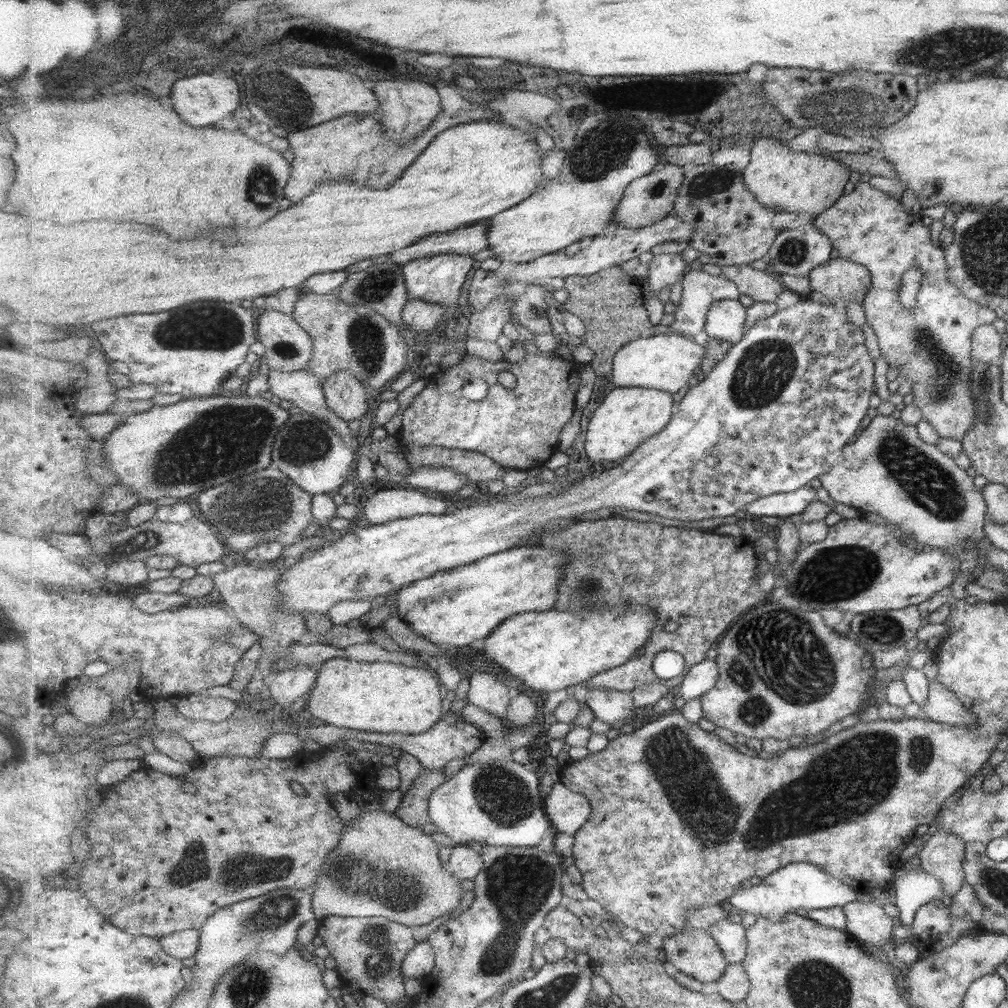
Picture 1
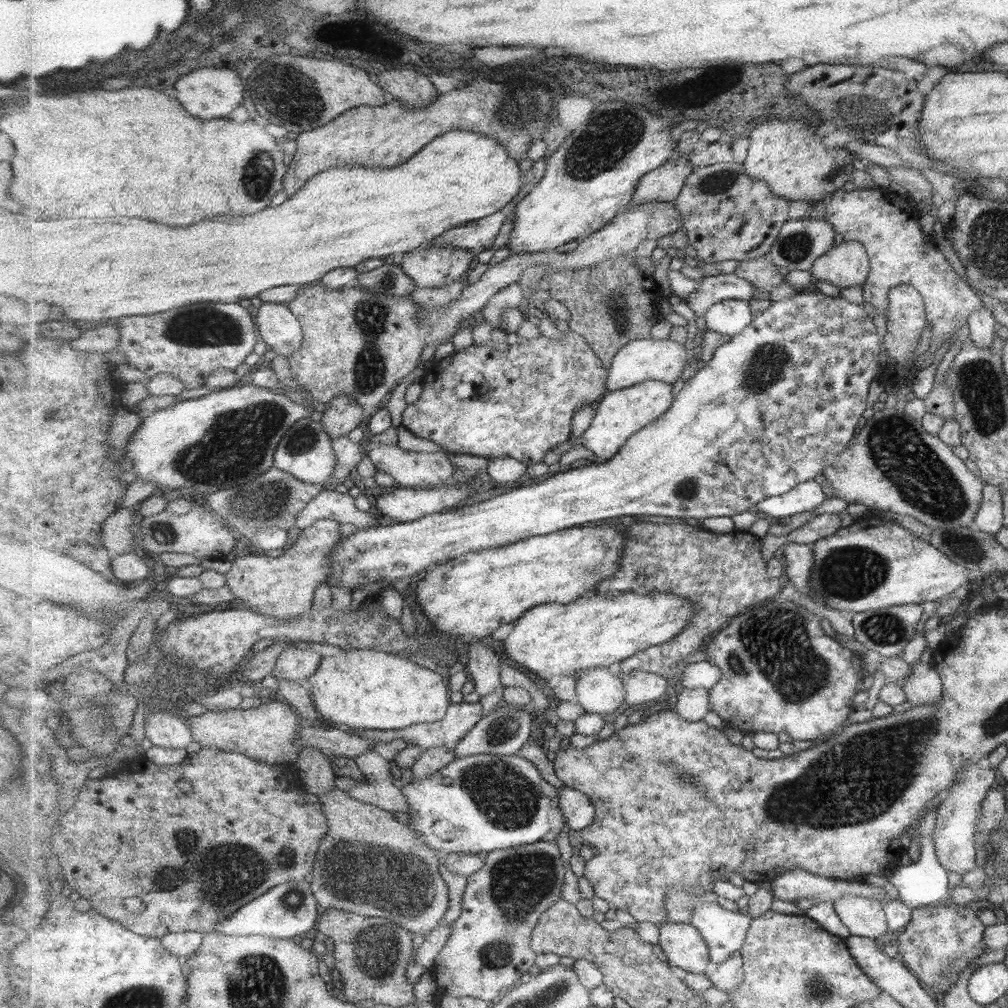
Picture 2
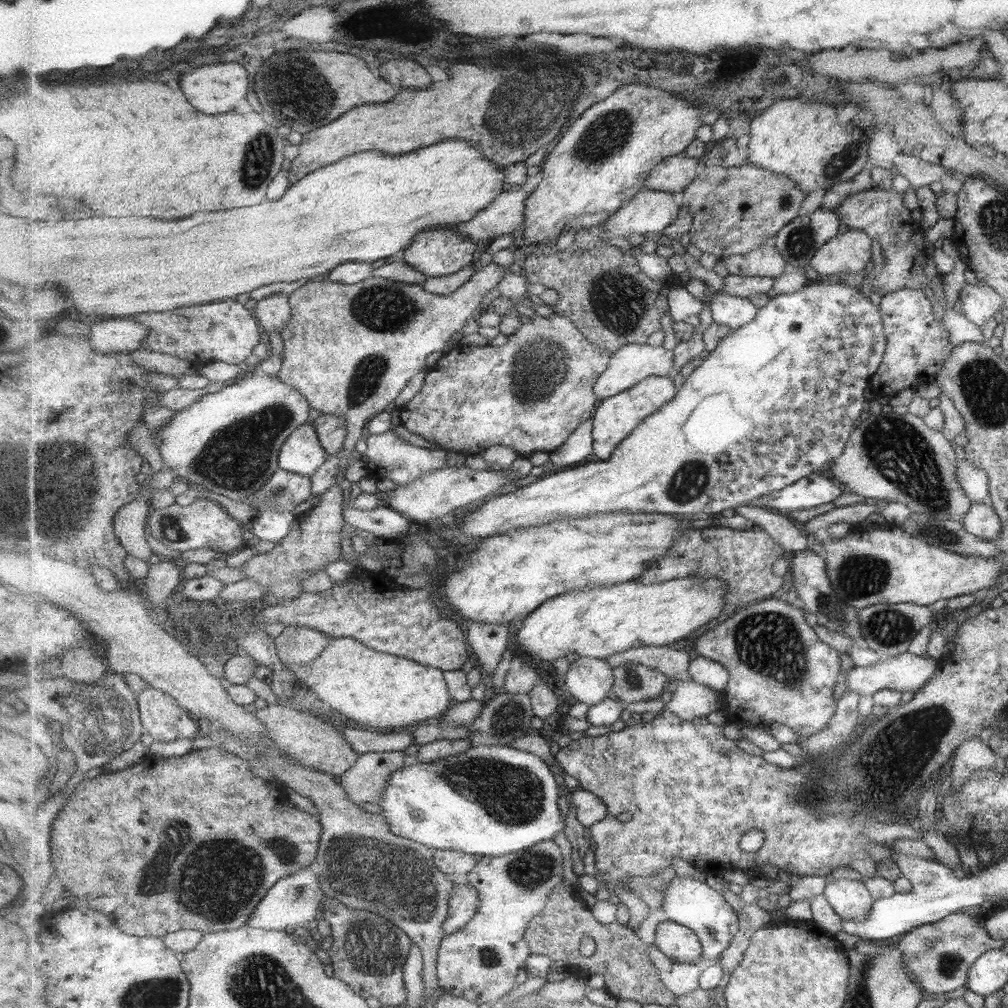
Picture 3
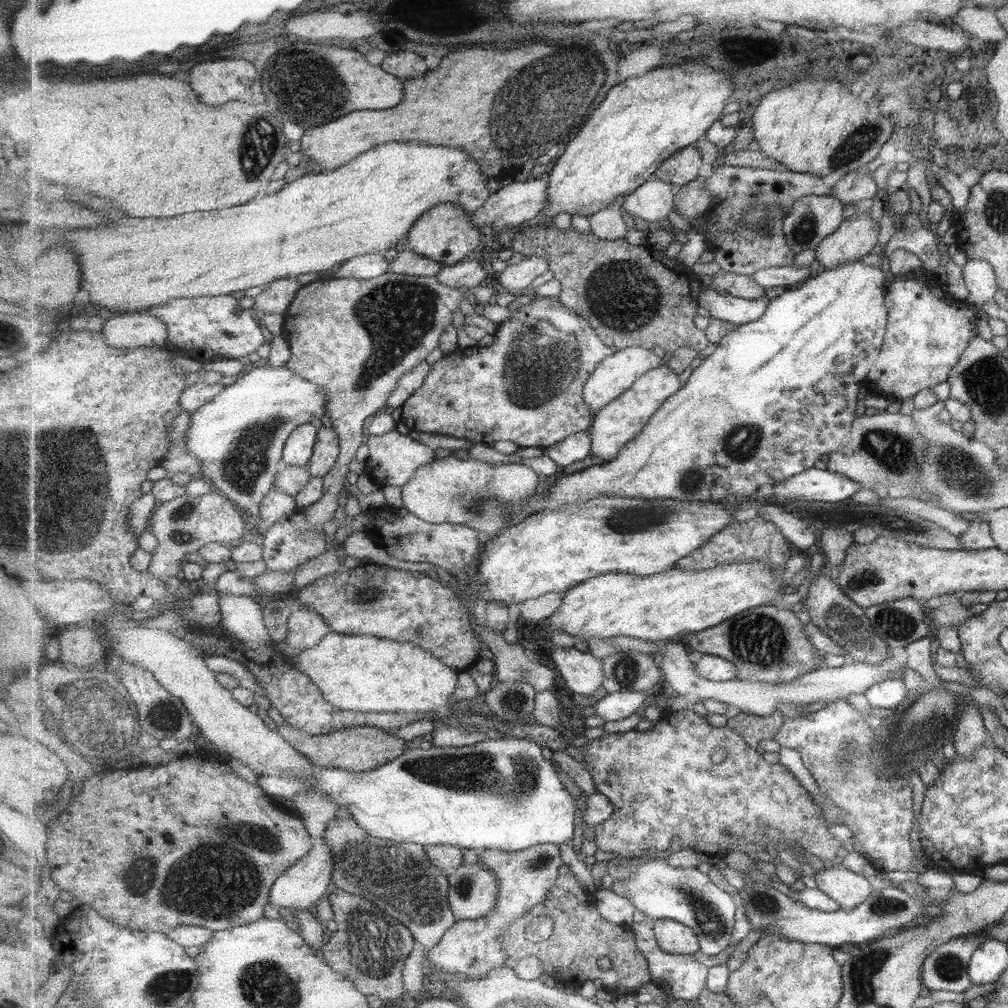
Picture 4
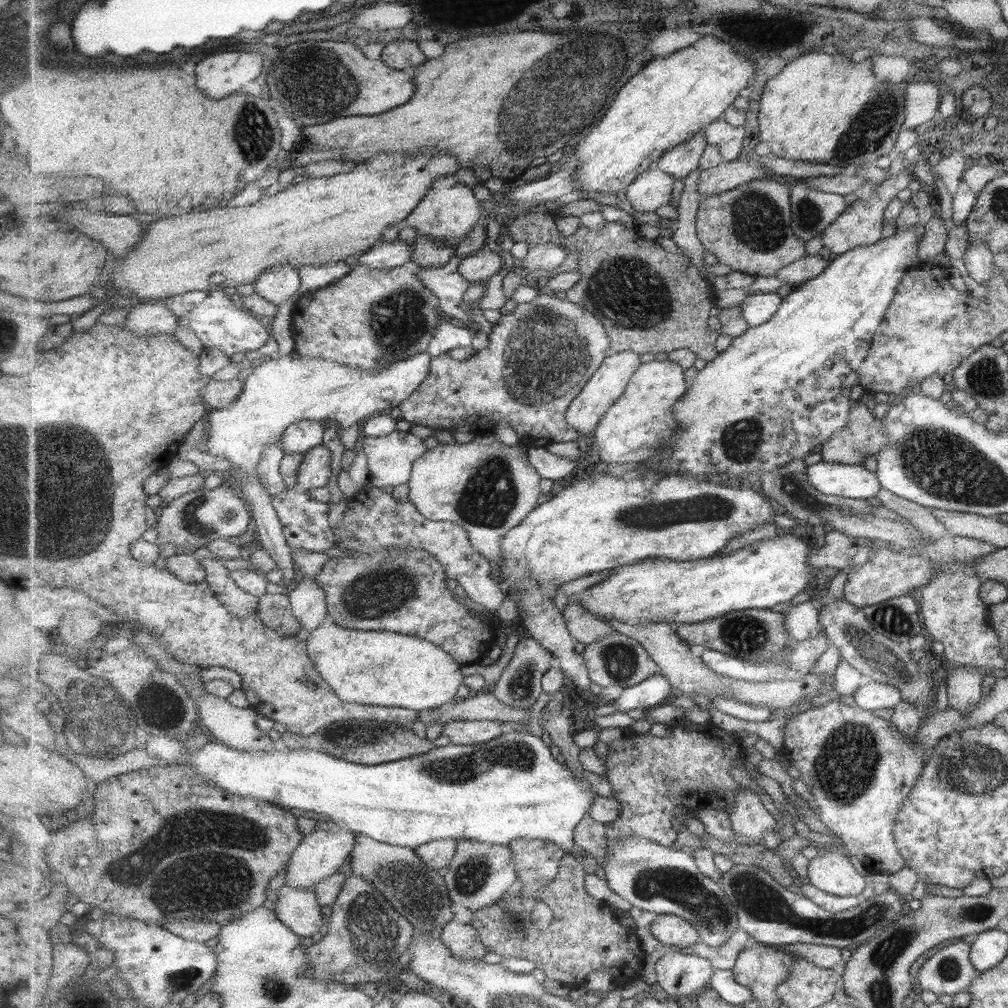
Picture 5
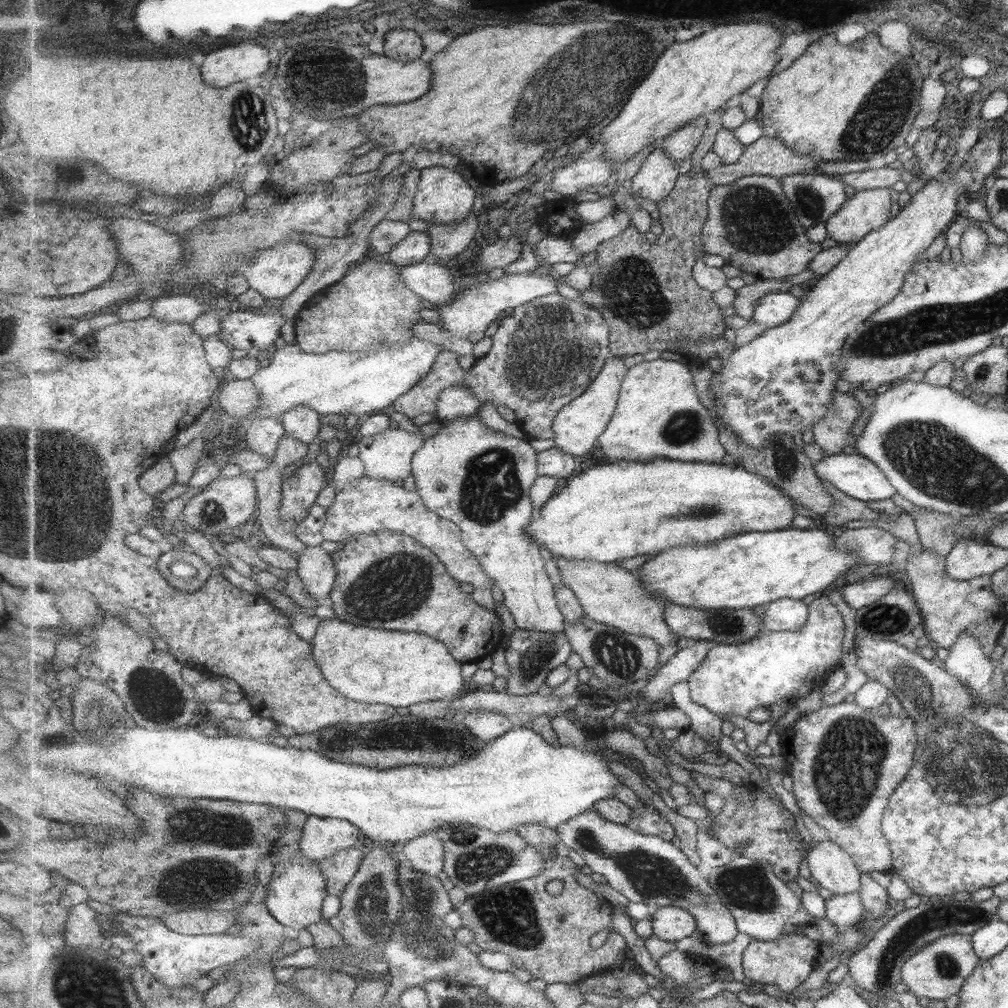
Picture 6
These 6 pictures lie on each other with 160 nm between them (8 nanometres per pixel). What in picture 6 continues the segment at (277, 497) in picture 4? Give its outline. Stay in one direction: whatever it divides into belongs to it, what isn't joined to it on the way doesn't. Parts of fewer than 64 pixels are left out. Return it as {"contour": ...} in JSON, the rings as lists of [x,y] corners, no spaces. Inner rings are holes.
{"contour":[[[266,416],[266,418],[254,418],[253,424],[247,426],[244,442],[246,447],[258,452],[266,458],[274,458],[277,449],[279,448],[282,438],[286,435],[284,424],[281,416]]]}

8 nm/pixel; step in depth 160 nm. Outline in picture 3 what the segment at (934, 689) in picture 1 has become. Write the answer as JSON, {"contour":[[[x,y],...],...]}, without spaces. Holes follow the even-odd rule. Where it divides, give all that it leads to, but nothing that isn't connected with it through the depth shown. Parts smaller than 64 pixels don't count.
{"contour":[[[902,652],[897,656],[889,656],[880,661],[877,665],[869,667],[852,667],[849,666],[845,675],[845,692],[855,692],[859,696],[872,696],[875,692],[882,689],[892,689],[899,693],[919,691],[936,671],[937,660],[931,657],[922,658],[910,652]]]}

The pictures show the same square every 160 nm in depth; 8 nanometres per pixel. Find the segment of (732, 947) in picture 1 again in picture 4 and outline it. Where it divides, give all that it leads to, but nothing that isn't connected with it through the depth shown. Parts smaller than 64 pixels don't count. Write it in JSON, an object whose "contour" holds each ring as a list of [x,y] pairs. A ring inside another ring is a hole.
{"contour":[[[654,858],[638,868],[632,866],[629,870],[630,876],[615,880],[611,889],[619,896],[628,898],[645,917],[676,920],[695,929],[703,955],[717,956],[731,947],[738,902],[731,893],[719,888],[709,875],[696,867],[673,867],[661,858]]]}

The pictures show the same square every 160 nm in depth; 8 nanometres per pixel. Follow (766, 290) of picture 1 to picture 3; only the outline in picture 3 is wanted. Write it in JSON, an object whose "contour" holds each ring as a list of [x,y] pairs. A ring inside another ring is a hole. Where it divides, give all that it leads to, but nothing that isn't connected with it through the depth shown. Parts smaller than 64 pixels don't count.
{"contour":[[[774,241],[762,244],[751,253],[727,257],[723,259],[723,263],[728,273],[744,277],[761,276],[776,279],[789,269]]]}

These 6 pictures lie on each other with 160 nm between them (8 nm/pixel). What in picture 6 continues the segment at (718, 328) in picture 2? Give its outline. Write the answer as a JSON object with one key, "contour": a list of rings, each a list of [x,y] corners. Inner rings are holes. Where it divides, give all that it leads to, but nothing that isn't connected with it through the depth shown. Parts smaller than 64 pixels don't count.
{"contour":[[[789,291],[769,293],[759,301],[753,318],[755,323],[761,324],[767,329],[777,328],[791,320],[799,303],[802,303],[802,300],[795,298]]]}

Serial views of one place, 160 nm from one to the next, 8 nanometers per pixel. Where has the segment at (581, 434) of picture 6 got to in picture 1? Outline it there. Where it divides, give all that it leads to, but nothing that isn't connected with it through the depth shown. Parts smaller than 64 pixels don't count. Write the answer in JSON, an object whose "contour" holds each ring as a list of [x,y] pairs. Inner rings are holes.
{"contour":[[[659,334],[630,342],[614,358],[614,370],[610,379],[615,387],[657,388],[663,392],[677,394],[689,384],[697,369],[703,364],[707,348],[693,339],[679,334]]]}

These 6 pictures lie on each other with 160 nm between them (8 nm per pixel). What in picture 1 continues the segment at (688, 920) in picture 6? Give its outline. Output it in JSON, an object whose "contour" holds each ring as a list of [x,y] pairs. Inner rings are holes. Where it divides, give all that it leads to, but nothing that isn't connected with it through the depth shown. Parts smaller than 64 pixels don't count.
{"contour":[[[691,929],[664,939],[664,960],[701,982],[716,983],[730,965],[709,930]]]}

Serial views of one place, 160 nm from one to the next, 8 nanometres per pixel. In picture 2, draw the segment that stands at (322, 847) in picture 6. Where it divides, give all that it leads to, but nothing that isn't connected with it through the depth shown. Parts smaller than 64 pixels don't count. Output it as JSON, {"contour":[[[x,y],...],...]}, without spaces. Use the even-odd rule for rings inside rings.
{"contour":[[[291,881],[276,886],[259,896],[258,899],[246,904],[235,915],[230,916],[229,919],[222,920],[214,928],[214,931],[225,936],[260,934],[261,936],[270,936],[276,939],[291,940],[313,930],[313,927],[318,924],[321,913],[319,901],[315,898],[312,891],[312,883],[309,881]]]}

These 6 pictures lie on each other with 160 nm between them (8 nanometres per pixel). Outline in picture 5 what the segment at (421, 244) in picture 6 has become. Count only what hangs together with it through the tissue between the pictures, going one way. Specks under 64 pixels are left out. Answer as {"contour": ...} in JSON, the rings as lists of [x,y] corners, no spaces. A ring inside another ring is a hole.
{"contour":[[[401,239],[390,243],[387,241],[377,242],[375,247],[359,259],[358,266],[375,270],[402,267],[403,264],[411,262],[413,247],[413,242],[402,241]]]}

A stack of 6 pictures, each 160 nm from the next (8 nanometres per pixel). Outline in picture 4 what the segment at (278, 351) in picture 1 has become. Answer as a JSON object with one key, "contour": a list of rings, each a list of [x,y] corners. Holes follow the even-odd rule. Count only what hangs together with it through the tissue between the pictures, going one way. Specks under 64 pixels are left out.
{"contour":[[[294,278],[272,282],[268,289],[255,299],[253,309],[266,314],[285,314],[301,287],[302,284]]]}

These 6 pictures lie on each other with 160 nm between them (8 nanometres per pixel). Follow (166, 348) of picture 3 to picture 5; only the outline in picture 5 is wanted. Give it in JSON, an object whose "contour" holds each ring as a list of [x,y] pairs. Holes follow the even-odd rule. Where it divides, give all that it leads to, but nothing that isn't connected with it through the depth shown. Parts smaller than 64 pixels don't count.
{"contour":[[[219,290],[186,292],[161,301],[177,317],[177,325],[191,329],[203,348],[222,350],[227,356],[259,350],[265,346],[269,336],[272,336],[257,318],[253,318],[253,314],[247,314],[247,310],[239,308],[235,310],[231,306],[231,300],[225,294],[219,294]]]}

